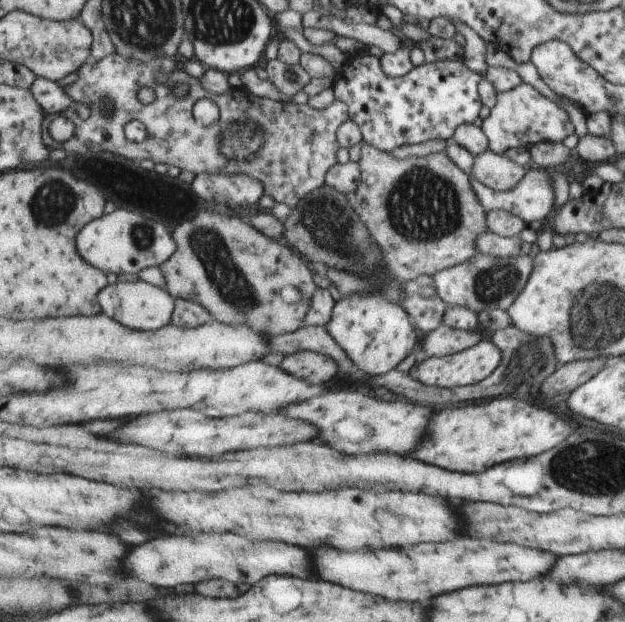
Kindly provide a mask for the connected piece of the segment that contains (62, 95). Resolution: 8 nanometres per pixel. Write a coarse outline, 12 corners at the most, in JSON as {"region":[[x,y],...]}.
{"region":[[39,76],[31,89],[46,113],[64,114],[74,100],[54,80]]}

